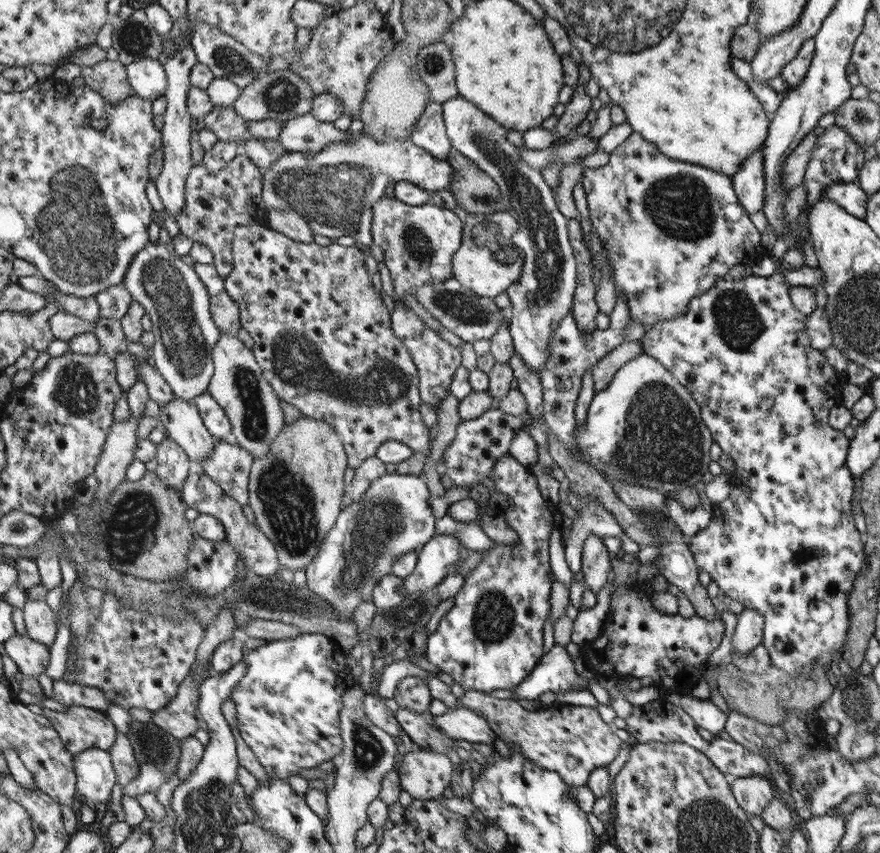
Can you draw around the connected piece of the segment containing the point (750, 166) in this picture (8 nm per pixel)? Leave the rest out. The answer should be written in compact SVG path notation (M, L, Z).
M761 146L754 154L751 154L731 178L736 196L749 215L763 210L763 198L765 197L764 147Z

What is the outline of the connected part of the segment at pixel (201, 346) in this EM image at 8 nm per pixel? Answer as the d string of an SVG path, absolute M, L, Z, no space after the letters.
M160 241L146 243L145 247L139 250L130 267L127 268L123 283L131 292L133 300L138 301L145 308L145 314L152 322L151 332L156 337L156 342L152 346L154 368L160 372L178 399L193 402L209 386L215 369L212 362L212 348L216 347L220 339L220 330L209 312L210 296L206 285L200 280L194 268L186 265L178 255L170 254L166 244Z

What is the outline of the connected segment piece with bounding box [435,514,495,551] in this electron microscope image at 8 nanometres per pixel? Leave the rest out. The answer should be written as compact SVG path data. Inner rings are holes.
M447 514L437 522L435 534L454 535L464 547L484 551L495 546L495 542L475 522L455 521Z

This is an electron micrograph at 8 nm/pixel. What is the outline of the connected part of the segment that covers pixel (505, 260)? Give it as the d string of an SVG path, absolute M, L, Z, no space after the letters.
M505 210L492 214L462 215L463 242L452 259L453 277L481 297L493 299L519 280L525 261L523 250L514 244L512 237L519 230L519 222Z

